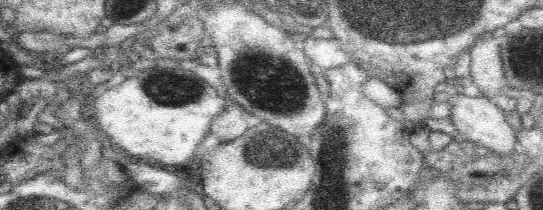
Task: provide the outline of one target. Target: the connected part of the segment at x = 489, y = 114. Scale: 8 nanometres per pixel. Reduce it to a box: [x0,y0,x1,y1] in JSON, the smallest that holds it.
[447,90,516,153]

